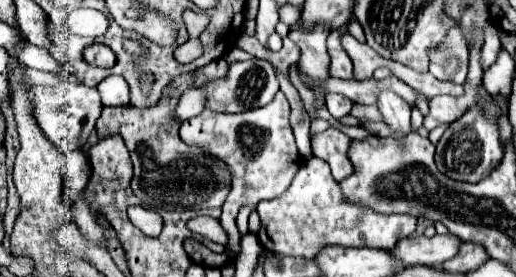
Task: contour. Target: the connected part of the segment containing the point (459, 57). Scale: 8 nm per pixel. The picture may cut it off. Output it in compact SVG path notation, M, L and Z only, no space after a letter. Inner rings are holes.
M455 27L449 31L447 39L435 51L431 51L429 73L439 81L465 83L467 67L469 67L467 43L461 29Z

